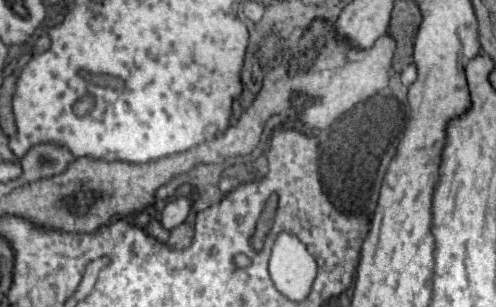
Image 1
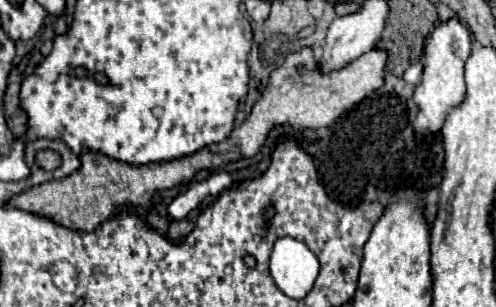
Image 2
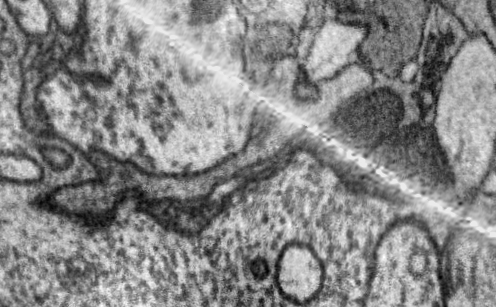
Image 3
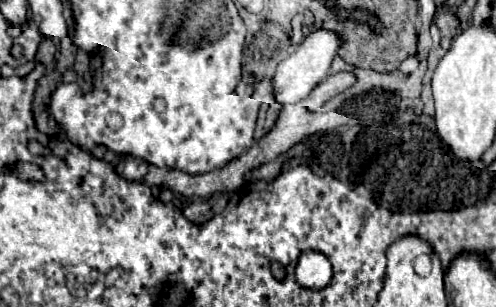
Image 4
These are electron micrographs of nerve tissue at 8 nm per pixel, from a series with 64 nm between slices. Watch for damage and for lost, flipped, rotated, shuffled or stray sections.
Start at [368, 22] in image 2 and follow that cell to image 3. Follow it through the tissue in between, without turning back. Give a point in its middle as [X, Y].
[338, 43]

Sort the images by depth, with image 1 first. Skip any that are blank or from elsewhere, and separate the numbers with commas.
1, 2, 3, 4

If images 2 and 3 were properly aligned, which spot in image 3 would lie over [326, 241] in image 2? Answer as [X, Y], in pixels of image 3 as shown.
[333, 244]

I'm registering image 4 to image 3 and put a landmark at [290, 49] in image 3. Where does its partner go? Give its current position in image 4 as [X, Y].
[279, 50]

